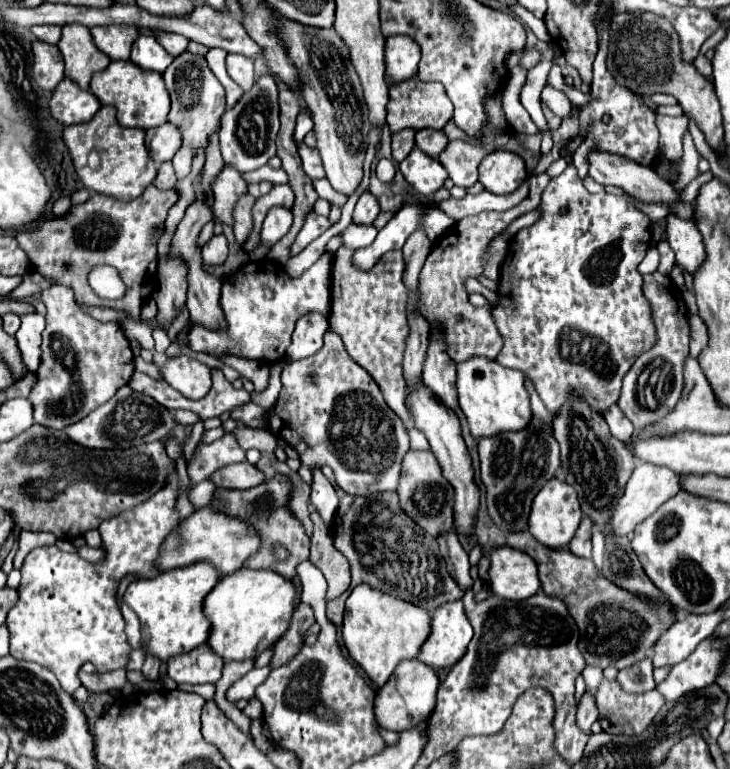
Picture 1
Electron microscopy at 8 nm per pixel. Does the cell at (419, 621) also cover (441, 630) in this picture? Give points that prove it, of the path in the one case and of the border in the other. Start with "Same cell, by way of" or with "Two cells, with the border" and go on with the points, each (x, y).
Two cells, with the border (417, 658), (420, 649), (422, 648), (422, 645), (430, 636), (432, 614)

